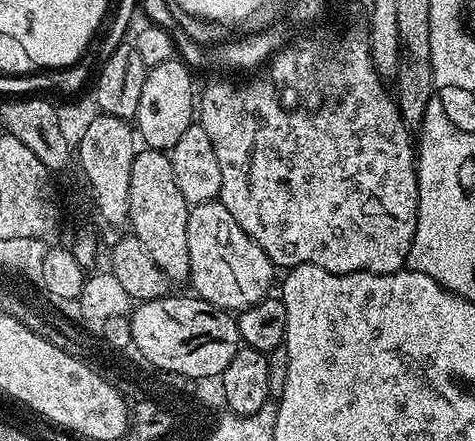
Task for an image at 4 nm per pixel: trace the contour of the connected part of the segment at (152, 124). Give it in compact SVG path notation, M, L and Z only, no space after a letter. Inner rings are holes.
M178 58L146 69L144 90L141 90L136 115L136 132L145 147L169 150L176 146L176 141L183 136L184 130L188 130L188 126L195 123L196 88L194 92L193 75L195 73L191 67Z

